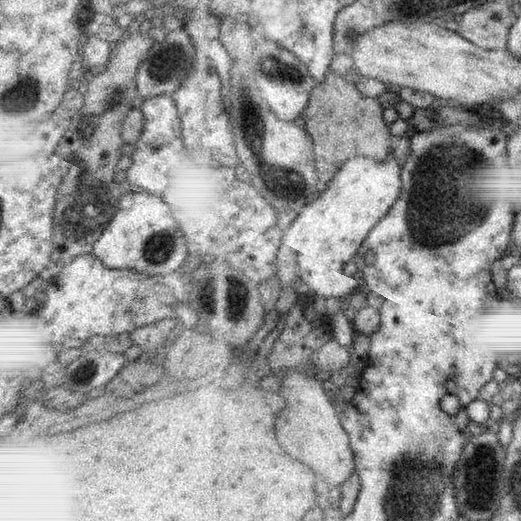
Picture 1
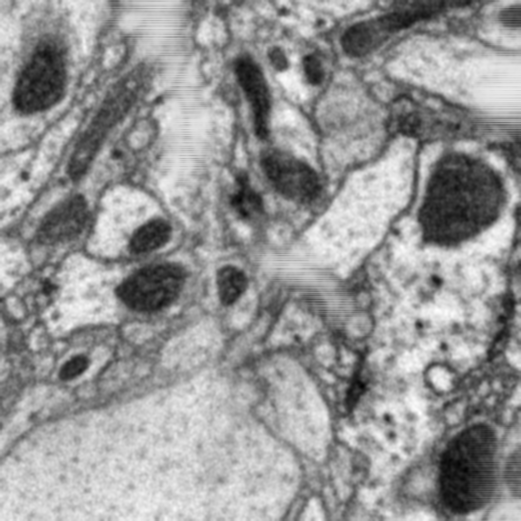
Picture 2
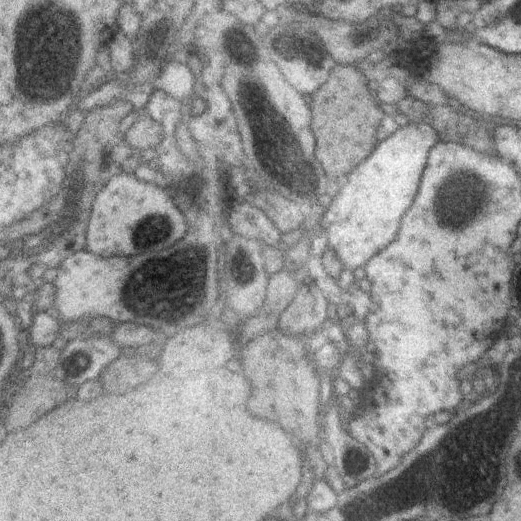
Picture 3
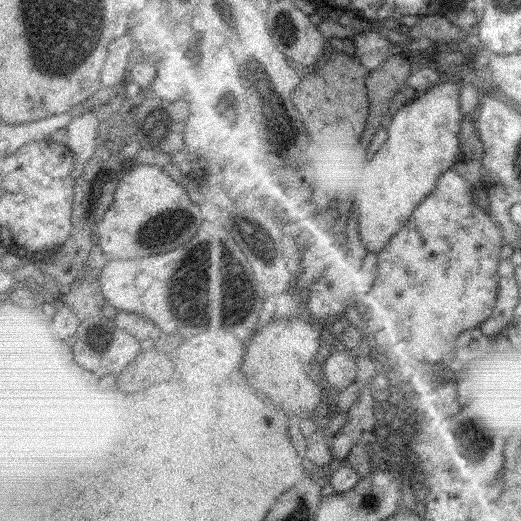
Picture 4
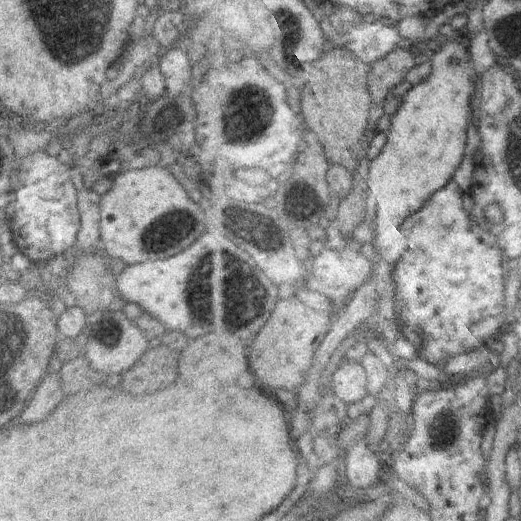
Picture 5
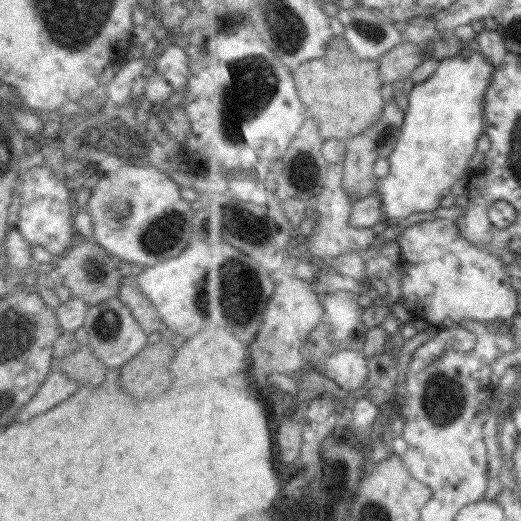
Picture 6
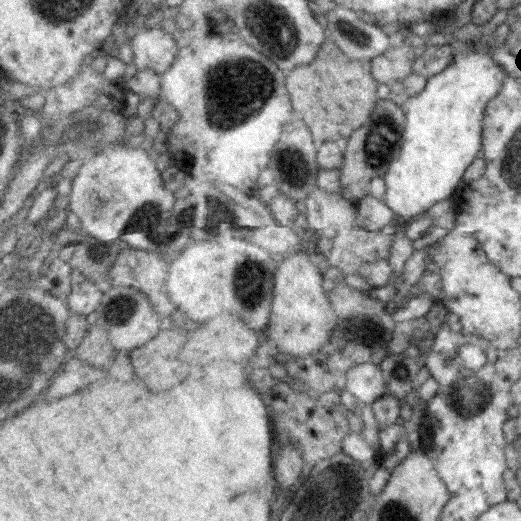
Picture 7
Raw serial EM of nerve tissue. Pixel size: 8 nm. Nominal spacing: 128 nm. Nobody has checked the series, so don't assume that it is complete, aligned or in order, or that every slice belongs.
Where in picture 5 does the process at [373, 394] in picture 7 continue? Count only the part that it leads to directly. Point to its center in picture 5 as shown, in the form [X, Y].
[352, 385]

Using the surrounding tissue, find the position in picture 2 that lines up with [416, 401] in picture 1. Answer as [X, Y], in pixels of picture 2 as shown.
[407, 397]

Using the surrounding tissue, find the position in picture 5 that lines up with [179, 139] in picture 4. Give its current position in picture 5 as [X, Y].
[181, 142]

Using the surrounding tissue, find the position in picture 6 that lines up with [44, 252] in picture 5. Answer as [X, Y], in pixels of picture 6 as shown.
[40, 252]

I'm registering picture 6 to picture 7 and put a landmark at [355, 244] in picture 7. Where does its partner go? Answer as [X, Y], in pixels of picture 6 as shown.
[341, 235]

